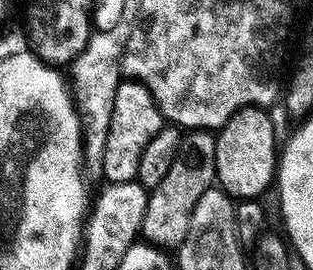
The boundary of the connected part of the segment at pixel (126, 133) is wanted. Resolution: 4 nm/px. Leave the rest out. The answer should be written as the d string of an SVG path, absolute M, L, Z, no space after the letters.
M124 81L116 89L116 101L112 104L112 121L108 125L108 139L104 141L101 178L106 183L133 183L140 169L140 156L148 141L160 133L164 120L152 93L137 81Z

